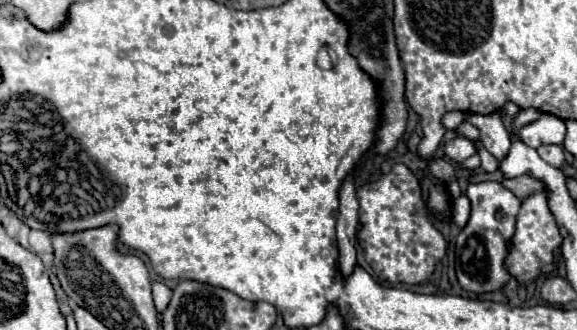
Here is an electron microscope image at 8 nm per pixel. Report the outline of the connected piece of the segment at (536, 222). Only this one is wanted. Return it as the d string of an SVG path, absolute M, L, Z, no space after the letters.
M537 192L521 204L521 210L519 210L519 216L517 216L517 230L515 230L511 250L509 250L509 258L507 258L507 270L519 282L529 284L539 274L545 274L553 268L553 250L559 244L561 244L561 234L557 230L553 214L547 208L547 194Z

